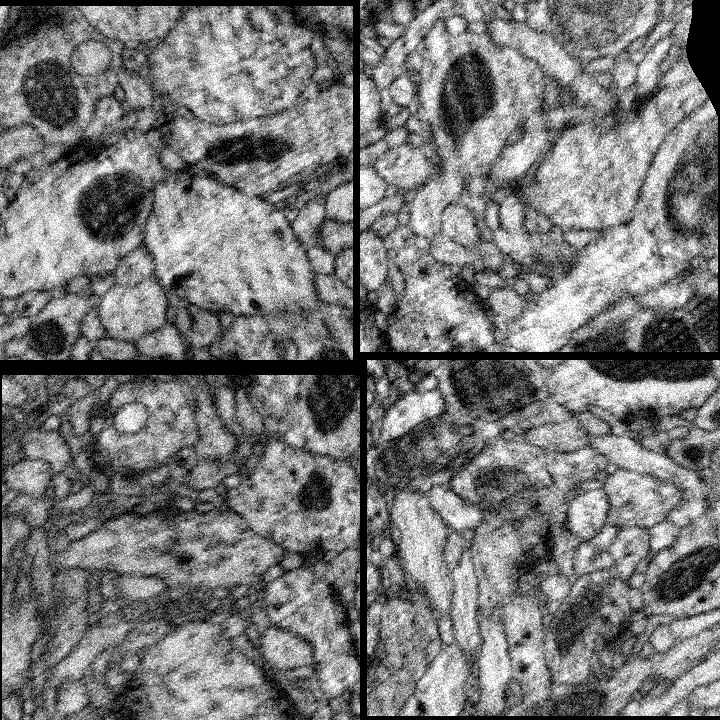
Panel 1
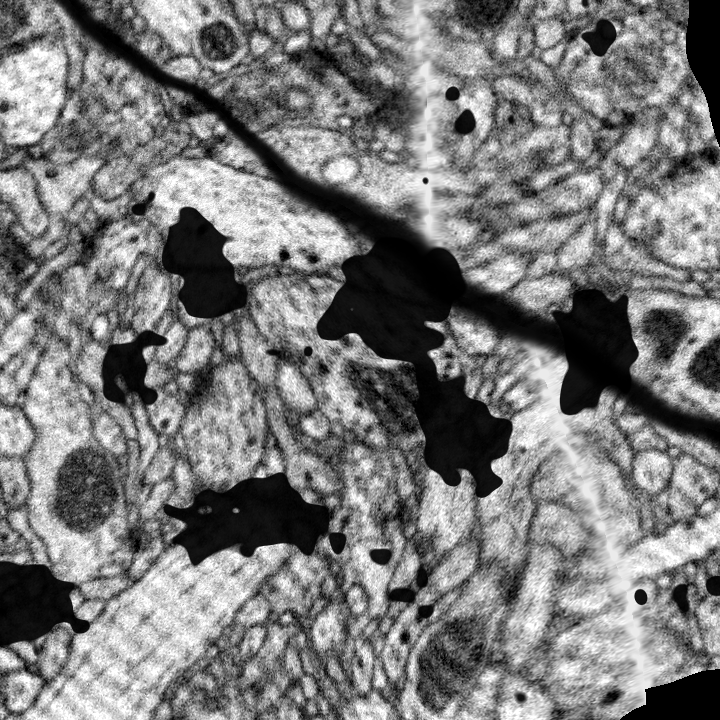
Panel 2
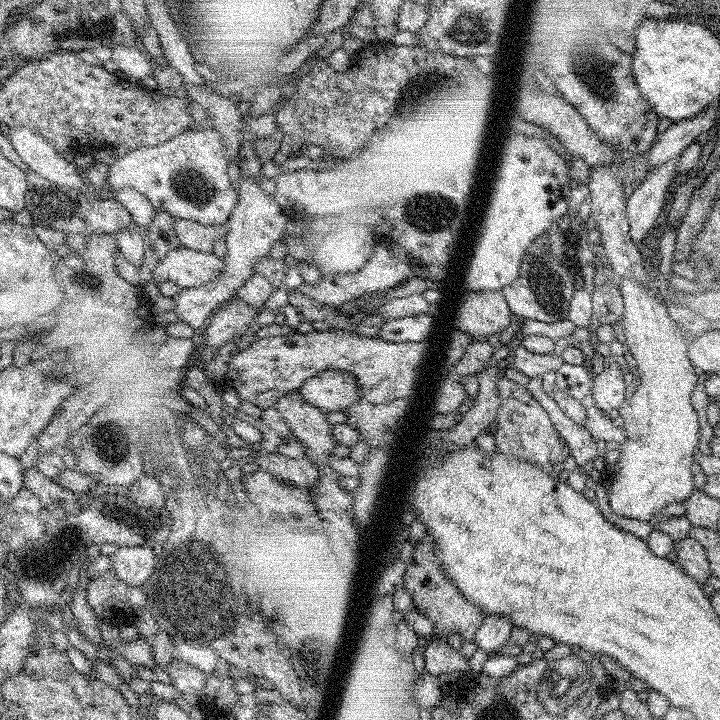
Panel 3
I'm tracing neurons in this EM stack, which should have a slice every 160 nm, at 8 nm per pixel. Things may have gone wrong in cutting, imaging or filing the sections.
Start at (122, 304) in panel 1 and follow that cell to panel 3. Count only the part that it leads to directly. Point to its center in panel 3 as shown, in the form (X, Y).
(484, 314)

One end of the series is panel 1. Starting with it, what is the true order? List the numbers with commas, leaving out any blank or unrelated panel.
1, 2, 3

